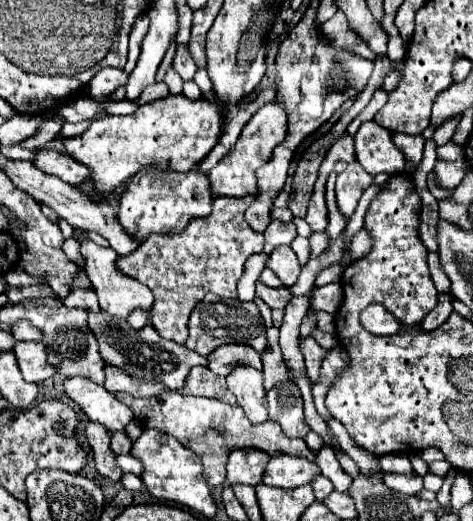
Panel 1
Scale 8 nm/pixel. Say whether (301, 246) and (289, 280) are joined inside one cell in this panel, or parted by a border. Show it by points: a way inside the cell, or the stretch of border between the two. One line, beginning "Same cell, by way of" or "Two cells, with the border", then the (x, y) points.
Two cells, with the border (290, 245), (292, 247), (292, 250), (294, 250), (294, 252), (296, 253), (296, 256), (298, 257), (298, 260), (300, 261), (300, 264), (303, 267)

